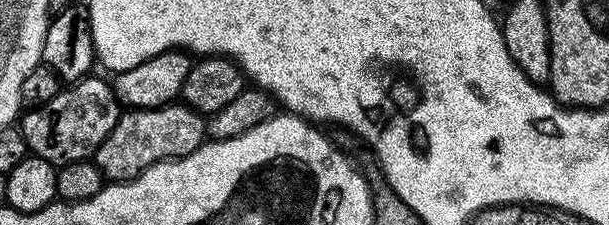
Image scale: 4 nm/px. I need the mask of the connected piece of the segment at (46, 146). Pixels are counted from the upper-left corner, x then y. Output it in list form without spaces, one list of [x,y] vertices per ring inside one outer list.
[[[96,75],[82,77],[62,88],[55,99],[34,109],[25,109],[19,117],[19,128],[23,139],[29,144],[30,154],[42,157],[55,167],[88,161],[93,152],[111,135],[115,123],[121,117],[122,106],[117,104],[112,84]]]

